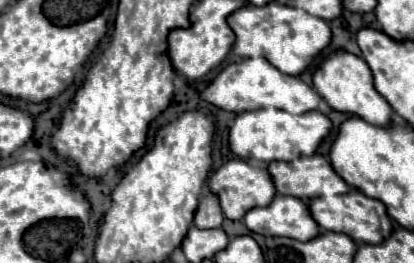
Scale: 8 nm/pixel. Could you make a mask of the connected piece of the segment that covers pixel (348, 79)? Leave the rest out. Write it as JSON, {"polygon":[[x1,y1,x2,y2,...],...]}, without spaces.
{"polygon":[[338,50,338,52,326,56,320,62,320,66,314,70,312,82,318,90,318,94,330,104,330,108,334,108,338,112,346,112,346,114,356,114,356,116,360,116,366,122,372,122,376,126,388,126,390,124,392,108,376,92,376,88,372,84,372,72,360,56,346,52,346,50]]}

